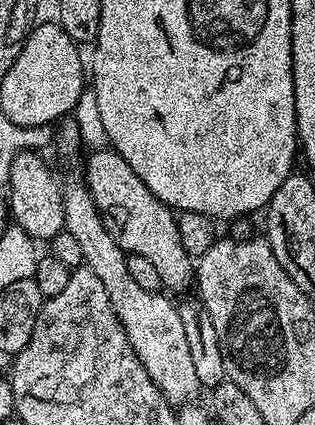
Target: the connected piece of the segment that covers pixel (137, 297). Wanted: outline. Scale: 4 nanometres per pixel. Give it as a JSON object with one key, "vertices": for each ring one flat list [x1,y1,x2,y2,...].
{"vertices":[[84,180,64,182,61,198,65,212,64,229,71,231,71,235,75,235,75,240,79,242,85,260,84,268,95,271,95,276,103,283,107,299,111,299,111,307,139,363,143,363,143,371,151,375,151,383,159,387,170,405,180,407,190,404,196,398,193,396,200,394,202,388,195,375,195,366,191,364,191,350,183,328,183,319,179,319,177,305,169,302,168,296,152,293,135,283,133,276,127,272,127,254,103,227,95,199,91,199]]}

